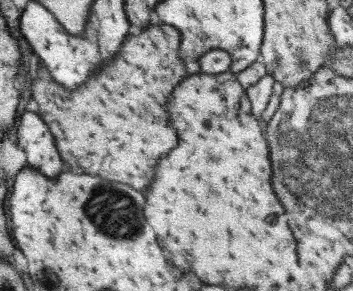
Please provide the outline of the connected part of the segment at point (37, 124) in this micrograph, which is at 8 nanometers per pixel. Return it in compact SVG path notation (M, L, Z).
M24 111L21 115L17 123L17 143L25 151L27 162L41 174L53 178L63 170L53 136L38 113Z

